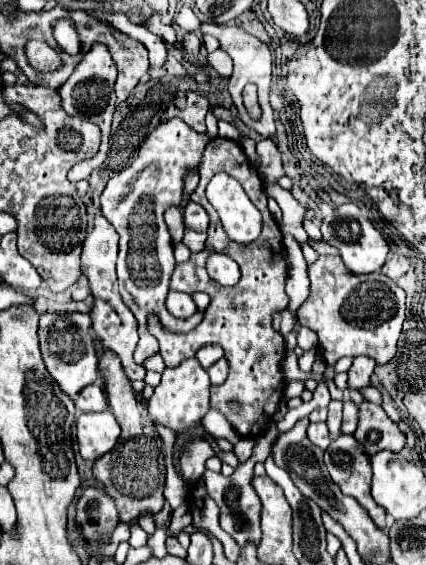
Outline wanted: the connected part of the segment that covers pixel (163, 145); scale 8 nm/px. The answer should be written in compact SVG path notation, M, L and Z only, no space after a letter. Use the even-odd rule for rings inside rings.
M171 119L159 123L139 147L133 163L123 171L119 171L115 177L111 177L101 195L101 213L113 223L113 227L121 237L117 277L119 277L119 287L125 289L135 303L135 309L131 311L139 321L139 343L135 349L137 363L143 363L149 355L159 351L157 339L147 331L149 313L161 317L163 327L169 331L191 331L203 319L203 311L197 311L195 315L191 315L191 319L175 319L165 307L171 271L175 269L175 259L173 259L173 243L171 243L169 227L165 223L163 213L169 207L179 207L183 203L185 177L187 173L199 169L203 151L209 141L211 137L207 133L197 133L183 119Z

